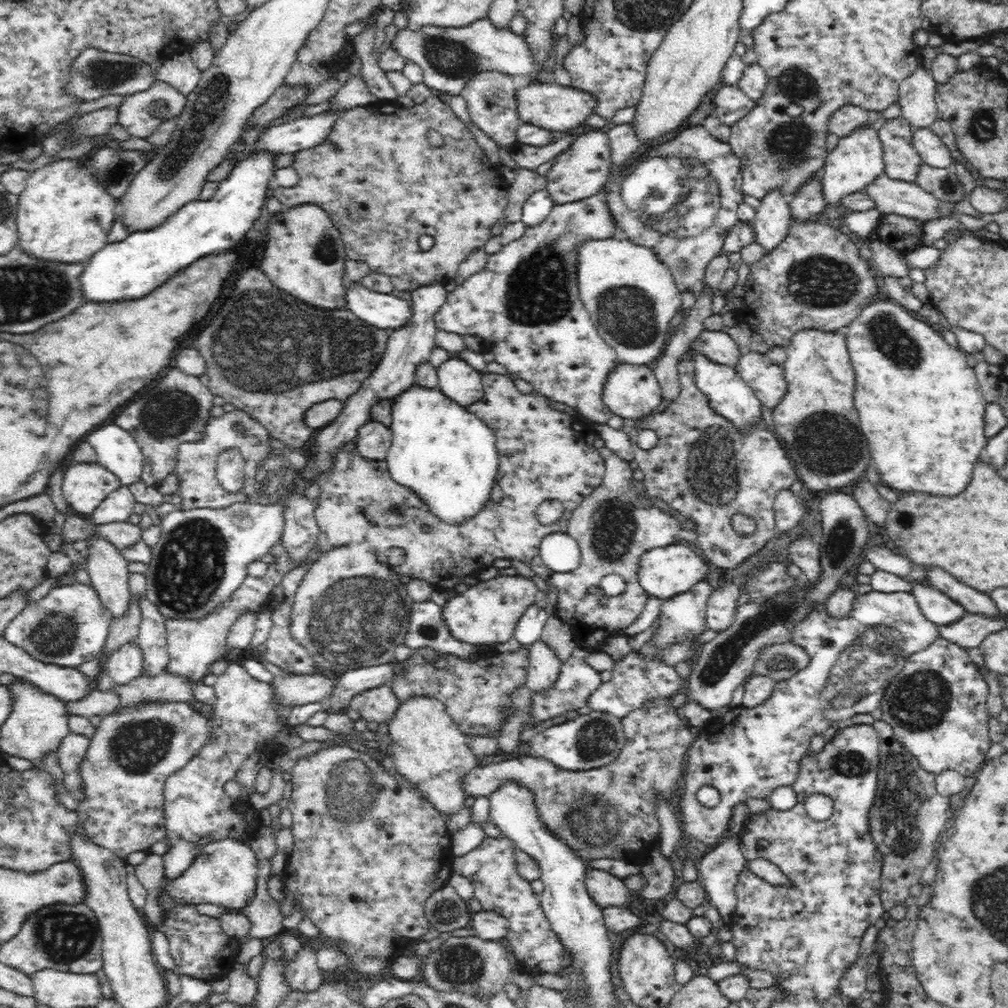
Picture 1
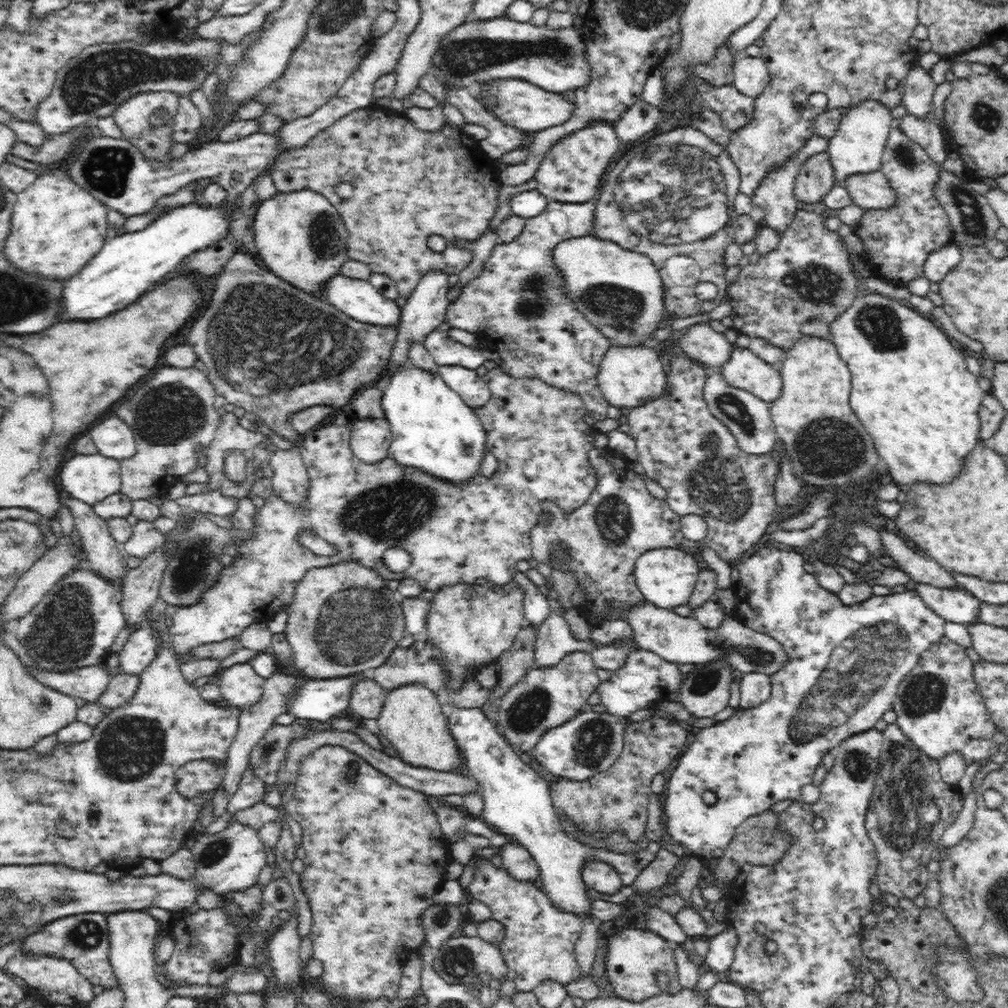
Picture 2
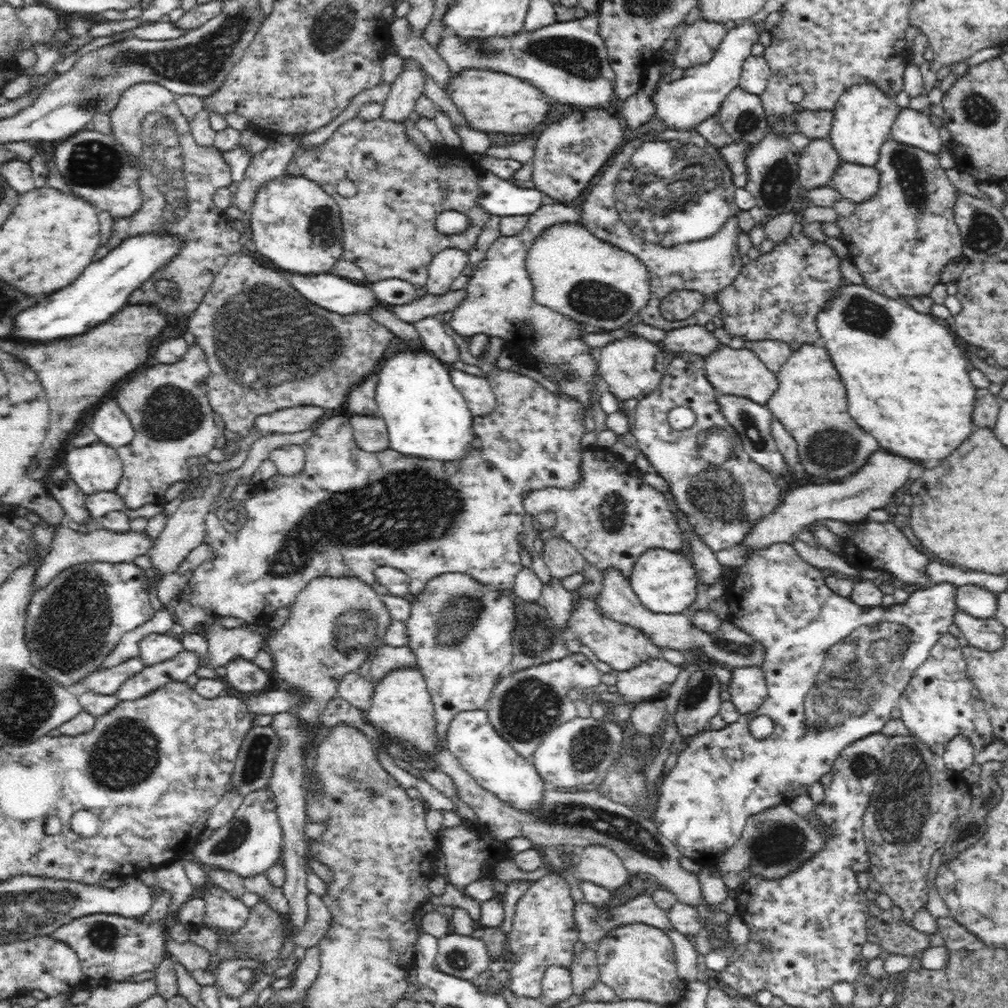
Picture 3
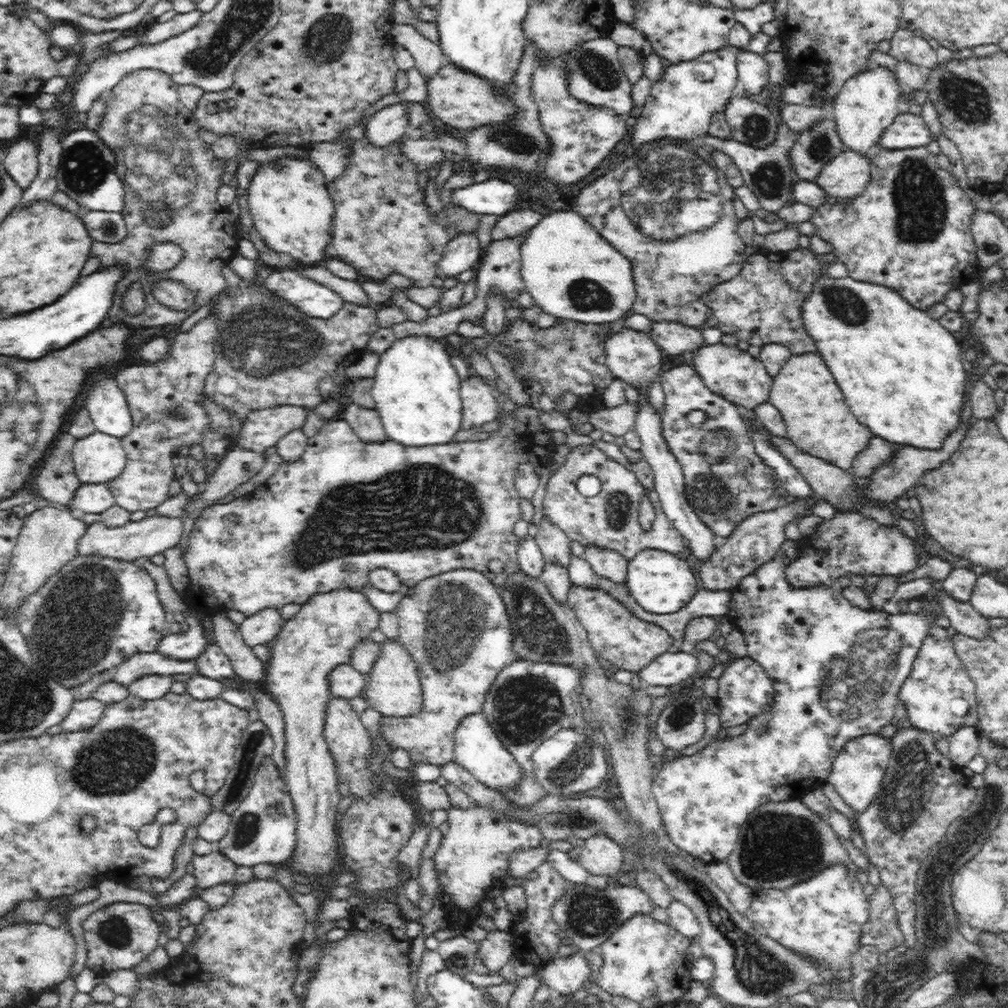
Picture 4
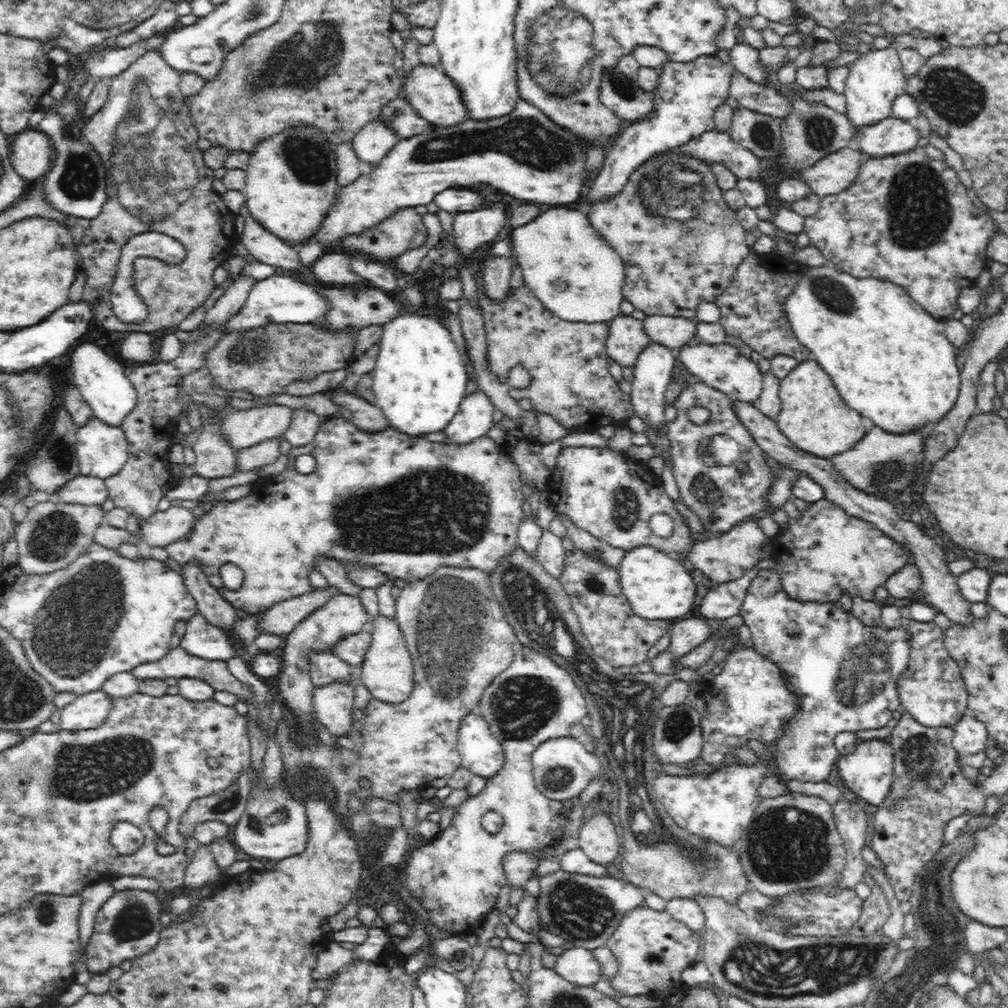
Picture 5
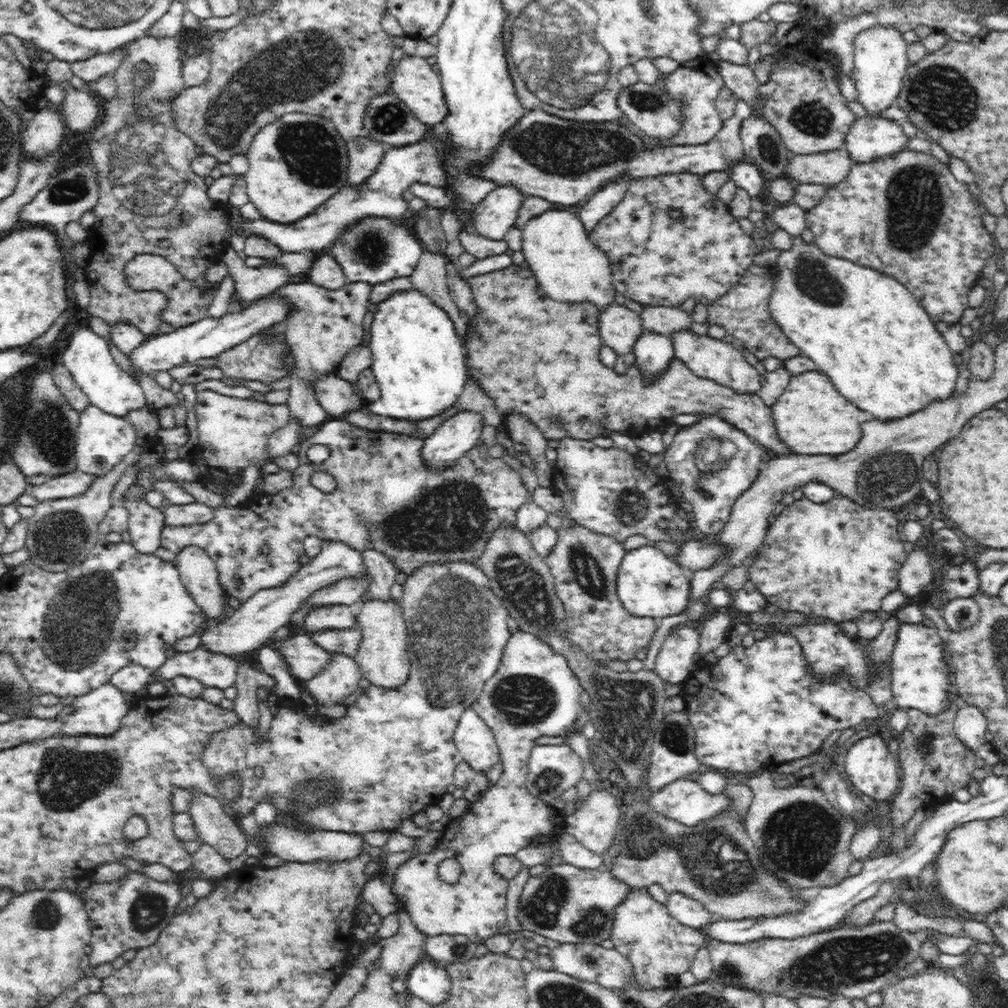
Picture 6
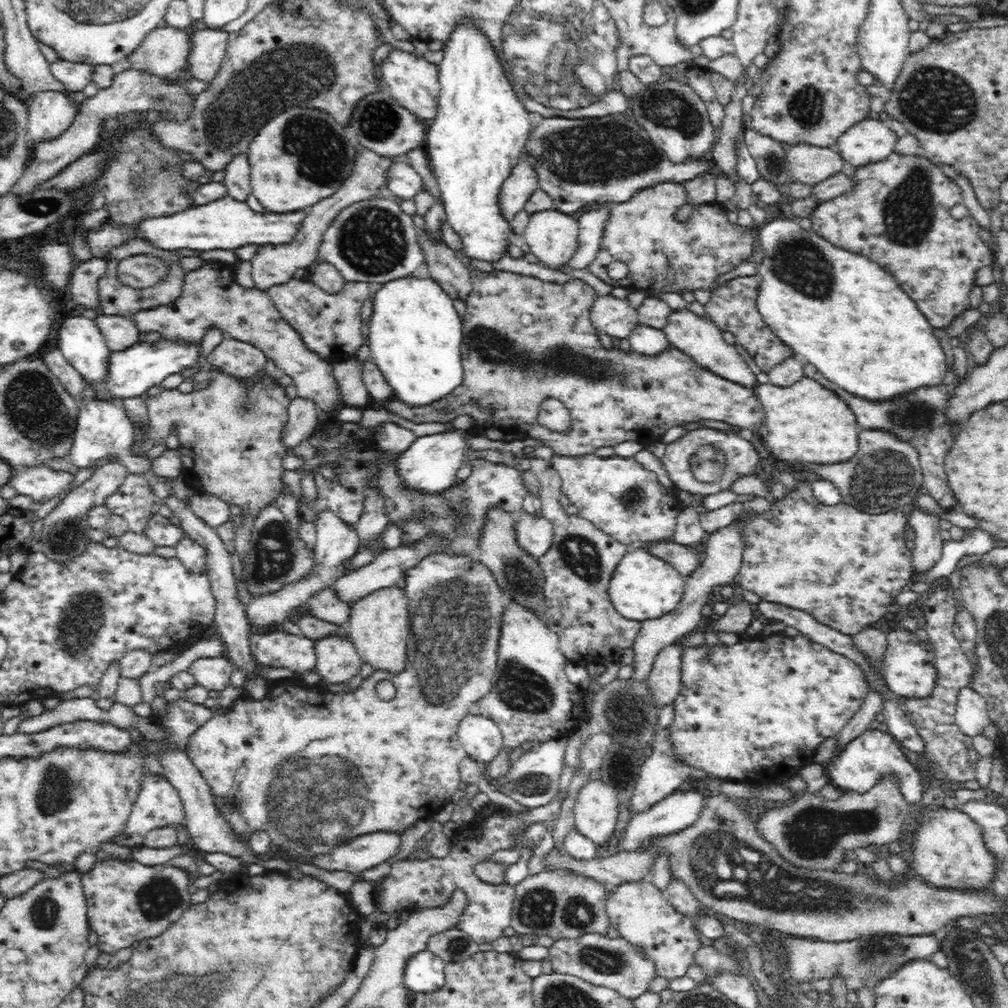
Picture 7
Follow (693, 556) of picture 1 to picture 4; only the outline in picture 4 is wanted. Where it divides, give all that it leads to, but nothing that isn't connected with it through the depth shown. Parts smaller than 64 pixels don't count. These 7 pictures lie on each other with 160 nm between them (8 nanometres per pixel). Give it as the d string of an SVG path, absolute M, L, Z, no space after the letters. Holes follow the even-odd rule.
M646 549L627 561L625 585L635 602L652 614L672 614L684 608L696 594L696 576L686 560L666 551Z

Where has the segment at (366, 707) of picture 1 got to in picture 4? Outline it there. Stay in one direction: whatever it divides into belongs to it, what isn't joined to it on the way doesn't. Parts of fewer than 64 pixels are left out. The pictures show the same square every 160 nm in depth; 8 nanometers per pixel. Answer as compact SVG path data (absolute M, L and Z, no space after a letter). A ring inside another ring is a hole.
M352 664L338 665L327 677L331 696L350 700L360 696L360 692L367 687L364 673L355 669Z

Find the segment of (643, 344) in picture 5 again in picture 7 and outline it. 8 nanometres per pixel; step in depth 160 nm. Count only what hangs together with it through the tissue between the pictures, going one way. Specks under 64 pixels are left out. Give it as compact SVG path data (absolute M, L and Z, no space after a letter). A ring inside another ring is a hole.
M599 296L590 308L590 319L598 332L612 338L628 338L638 328L638 310L630 306L627 299L614 296Z

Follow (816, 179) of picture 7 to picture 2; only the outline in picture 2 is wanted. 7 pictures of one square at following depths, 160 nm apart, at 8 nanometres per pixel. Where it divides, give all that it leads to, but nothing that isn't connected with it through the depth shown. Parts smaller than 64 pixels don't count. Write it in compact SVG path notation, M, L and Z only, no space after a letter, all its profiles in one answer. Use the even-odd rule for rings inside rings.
M881 170L849 176L844 183L852 202L865 210L889 209L896 202L895 190Z

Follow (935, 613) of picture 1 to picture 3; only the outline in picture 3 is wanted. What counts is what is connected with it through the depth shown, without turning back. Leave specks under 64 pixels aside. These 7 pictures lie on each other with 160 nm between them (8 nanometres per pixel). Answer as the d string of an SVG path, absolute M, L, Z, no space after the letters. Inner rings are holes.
M974 585L957 587L956 610L979 618L992 618L996 612L997 596L990 591Z

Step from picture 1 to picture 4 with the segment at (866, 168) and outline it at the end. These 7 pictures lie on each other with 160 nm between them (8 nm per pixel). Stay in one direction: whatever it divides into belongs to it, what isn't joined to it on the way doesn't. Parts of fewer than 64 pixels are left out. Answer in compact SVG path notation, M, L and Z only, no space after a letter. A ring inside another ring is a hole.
M872 68L868 72L859 72L850 77L839 89L829 109L830 117L837 125L838 136L841 137L845 149L872 156L878 147L879 137L902 112L900 87L896 75L888 68Z

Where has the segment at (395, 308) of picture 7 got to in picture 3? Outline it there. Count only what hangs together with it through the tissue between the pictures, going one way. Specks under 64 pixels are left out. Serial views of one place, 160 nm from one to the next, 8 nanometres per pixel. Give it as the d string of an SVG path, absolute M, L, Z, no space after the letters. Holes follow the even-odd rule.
M406 352L384 360L374 379L377 382L377 416L385 420L389 435L389 448L404 456L428 460L458 461L467 449L474 448L472 440L477 436L474 416L467 407L464 396L454 387L444 363L426 352Z

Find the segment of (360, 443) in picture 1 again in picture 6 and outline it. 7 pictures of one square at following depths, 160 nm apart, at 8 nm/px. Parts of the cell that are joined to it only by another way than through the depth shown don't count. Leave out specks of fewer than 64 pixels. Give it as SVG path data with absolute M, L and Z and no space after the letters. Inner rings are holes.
M329 373L316 378L312 388L329 418L340 418L352 410L367 412L365 400L358 394L354 384L337 374Z

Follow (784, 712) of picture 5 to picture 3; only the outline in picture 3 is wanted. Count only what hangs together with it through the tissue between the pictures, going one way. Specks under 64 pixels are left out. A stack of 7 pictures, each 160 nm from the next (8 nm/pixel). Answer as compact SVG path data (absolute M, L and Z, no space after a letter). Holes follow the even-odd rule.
M755 666L733 669L728 692L741 715L760 708L768 694L763 670Z

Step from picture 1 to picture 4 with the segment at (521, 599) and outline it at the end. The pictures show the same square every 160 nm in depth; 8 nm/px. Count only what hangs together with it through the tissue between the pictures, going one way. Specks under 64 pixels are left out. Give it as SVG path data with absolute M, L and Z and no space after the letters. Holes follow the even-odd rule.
M454 569L442 574L431 576L430 578L421 580L417 585L409 590L407 595L402 597L400 604L397 606L397 615L399 622L399 640L398 642L410 653L412 660L416 662L419 669L419 676L421 683L423 684L423 708L412 716L407 717L382 717L380 725L380 735L387 741L388 744L392 744L392 748L404 748L412 762L428 762L428 764L436 764L436 766L443 767L454 759L454 740L455 730L461 724L461 720L469 714L482 713L483 704L490 690L491 685L495 681L499 672L502 672L509 664L512 664L517 660L517 656L514 652L513 640L514 631L511 630L511 622L506 612L505 603L499 595L498 587L494 583L490 582L490 579L486 578L481 572L474 569Z

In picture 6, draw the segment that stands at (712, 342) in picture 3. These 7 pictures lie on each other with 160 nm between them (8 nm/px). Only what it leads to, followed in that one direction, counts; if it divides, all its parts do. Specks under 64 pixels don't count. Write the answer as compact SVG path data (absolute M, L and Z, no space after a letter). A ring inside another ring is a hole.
M648 306L640 316L644 332L670 338L674 333L690 329L693 324L691 316L679 308Z

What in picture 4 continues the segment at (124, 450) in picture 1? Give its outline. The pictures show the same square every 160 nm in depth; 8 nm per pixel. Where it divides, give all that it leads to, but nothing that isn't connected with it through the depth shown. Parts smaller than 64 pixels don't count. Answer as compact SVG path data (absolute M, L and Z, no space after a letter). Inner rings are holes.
M98 376L88 386L85 407L96 430L121 439L132 429L132 417L123 391L110 376Z

